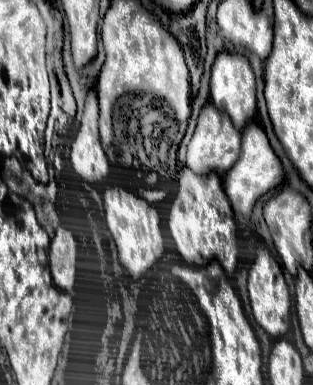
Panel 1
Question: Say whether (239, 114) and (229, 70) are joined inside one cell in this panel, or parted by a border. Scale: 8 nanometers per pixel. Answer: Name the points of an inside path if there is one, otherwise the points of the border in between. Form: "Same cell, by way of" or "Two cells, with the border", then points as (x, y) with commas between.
Same cell, by way of (230, 93)

